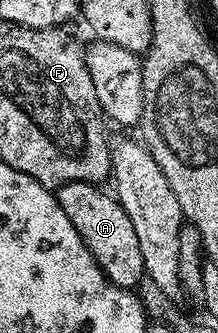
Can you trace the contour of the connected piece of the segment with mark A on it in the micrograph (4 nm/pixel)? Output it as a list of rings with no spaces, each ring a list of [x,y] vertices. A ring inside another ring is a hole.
[[[75,181],[69,185],[61,185],[55,190],[62,211],[66,211],[66,219],[74,223],[74,231],[82,235],[82,243],[94,255],[98,267],[108,278],[121,285],[123,289],[135,290],[136,284],[145,280],[142,251],[138,248],[138,235],[130,223],[130,215],[122,211],[120,202],[111,192],[108,193],[99,184],[90,181]]]

